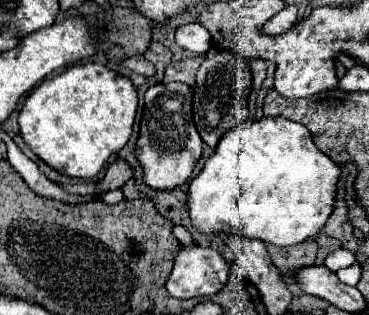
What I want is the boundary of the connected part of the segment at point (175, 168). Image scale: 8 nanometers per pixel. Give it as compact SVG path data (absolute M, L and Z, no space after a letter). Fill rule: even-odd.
M160 83L146 91L146 105L136 143L136 157L144 171L144 185L154 191L182 187L200 161L200 135L192 121L192 91L184 83Z

